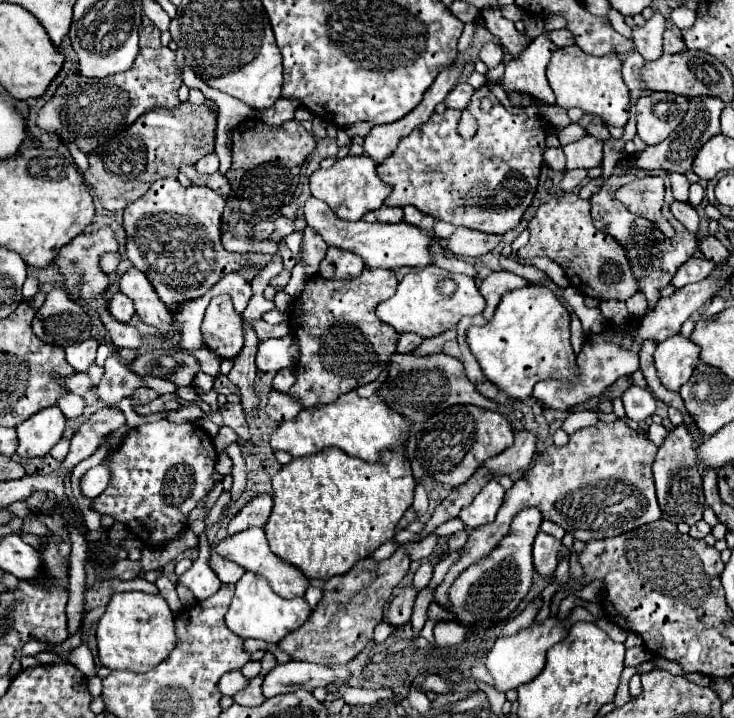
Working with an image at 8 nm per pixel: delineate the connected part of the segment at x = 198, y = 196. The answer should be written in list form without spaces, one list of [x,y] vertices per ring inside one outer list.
[[[162,178],[150,186],[150,190],[132,206],[124,210],[124,232],[126,232],[126,256],[134,268],[138,268],[154,290],[158,292],[160,300],[166,304],[170,312],[176,312],[182,302],[196,300],[204,296],[214,284],[218,284],[226,274],[238,272],[246,266],[252,266],[244,254],[226,252],[220,242],[220,224],[222,224],[222,210],[226,200],[218,196],[214,190],[206,186],[180,186],[174,178]]]

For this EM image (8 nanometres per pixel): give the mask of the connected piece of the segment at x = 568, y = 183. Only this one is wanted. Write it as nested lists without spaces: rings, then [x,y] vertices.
[[[568,170],[568,172],[564,174],[564,186],[566,186],[568,190],[572,190],[572,188],[578,186],[586,176],[588,176],[588,170]]]

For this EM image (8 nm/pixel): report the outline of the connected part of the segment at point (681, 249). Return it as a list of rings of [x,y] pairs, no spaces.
[[[620,164],[614,168],[614,174],[606,180],[606,184],[600,188],[598,194],[594,194],[590,198],[592,202],[592,218],[594,218],[594,226],[610,236],[614,236],[622,246],[624,250],[628,252],[628,258],[632,262],[632,268],[634,268],[634,274],[638,276],[638,282],[640,282],[640,290],[646,294],[648,302],[650,304],[656,304],[660,300],[660,290],[670,284],[670,280],[674,278],[676,270],[690,258],[696,254],[698,250],[698,240],[696,240],[696,234],[690,234],[688,230],[684,230],[684,226],[680,226],[680,222],[676,218],[672,218],[670,214],[670,202],[674,200],[672,196],[672,190],[670,190],[670,182],[666,178],[666,204],[662,208],[662,214],[666,216],[666,220],[674,226],[676,230],[676,236],[674,238],[664,238],[664,234],[658,234],[658,230],[654,230],[654,224],[646,218],[638,218],[634,214],[630,214],[626,210],[626,206],[616,200],[616,190],[624,184],[630,182],[630,178],[638,178],[638,176],[644,176],[646,172],[636,172],[636,174],[620,174]]]

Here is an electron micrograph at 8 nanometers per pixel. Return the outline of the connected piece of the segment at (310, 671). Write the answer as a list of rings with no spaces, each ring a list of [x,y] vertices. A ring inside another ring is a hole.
[[[288,662],[278,664],[272,672],[266,674],[262,684],[262,694],[274,698],[280,694],[294,692],[298,688],[314,690],[318,686],[330,686],[334,682],[346,684],[350,670],[346,666],[322,666],[310,662]]]

